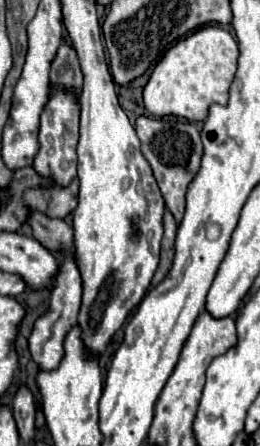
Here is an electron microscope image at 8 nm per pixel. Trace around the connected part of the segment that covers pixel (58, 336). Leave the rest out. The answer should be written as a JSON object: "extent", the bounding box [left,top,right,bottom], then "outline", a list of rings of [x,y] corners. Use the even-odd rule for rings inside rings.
{"extent":[29,252,81,370],"outline":[[[73,252],[67,254],[67,258],[61,262],[61,270],[55,278],[55,288],[51,290],[47,310],[35,320],[33,332],[29,336],[29,352],[33,362],[39,366],[39,370],[55,370],[65,356],[63,340],[67,332],[77,324],[77,310],[81,306],[81,276],[73,258]]]}

